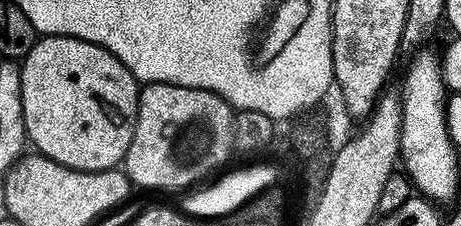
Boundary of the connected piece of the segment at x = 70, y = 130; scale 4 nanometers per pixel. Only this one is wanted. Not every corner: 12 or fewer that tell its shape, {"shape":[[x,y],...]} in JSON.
{"shape":[[83,38],[20,65],[25,134],[80,172],[124,161],[139,81]]}

